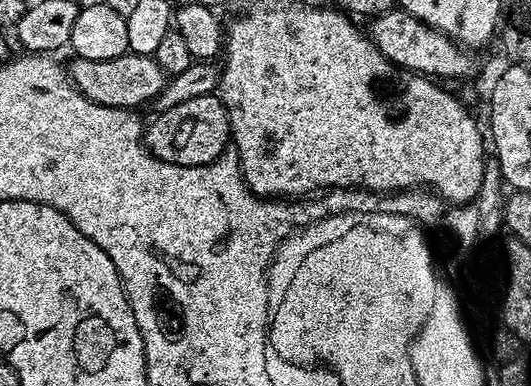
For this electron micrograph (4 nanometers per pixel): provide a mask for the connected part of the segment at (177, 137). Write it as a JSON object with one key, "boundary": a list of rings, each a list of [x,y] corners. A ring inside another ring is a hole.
{"boundary":[[[213,93],[206,97],[194,97],[194,101],[182,101],[182,105],[174,105],[174,109],[166,109],[155,117],[157,119],[150,125],[148,123],[143,132],[143,144],[154,158],[160,158],[167,163],[180,163],[184,167],[197,167],[212,163],[218,156],[229,150],[228,114],[219,94]]]}

